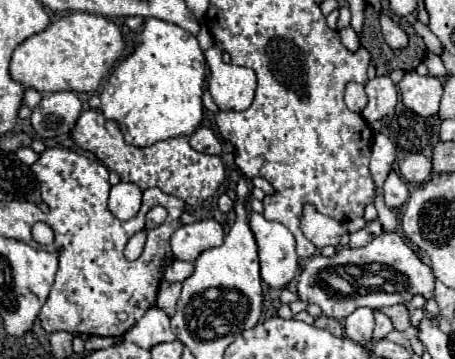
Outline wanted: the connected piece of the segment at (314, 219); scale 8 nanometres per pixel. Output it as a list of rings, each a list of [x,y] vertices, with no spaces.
[[[312,206],[304,208],[304,216],[302,216],[302,232],[304,236],[316,246],[316,248],[324,248],[328,244],[338,246],[340,236],[346,234],[346,222],[334,220],[330,216],[324,216],[320,212],[316,212]]]

